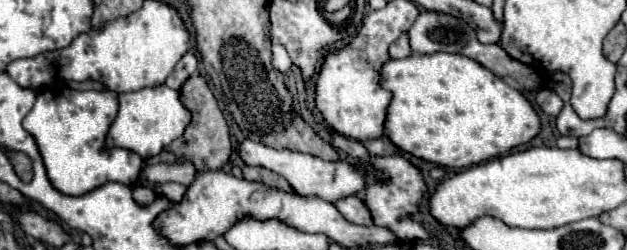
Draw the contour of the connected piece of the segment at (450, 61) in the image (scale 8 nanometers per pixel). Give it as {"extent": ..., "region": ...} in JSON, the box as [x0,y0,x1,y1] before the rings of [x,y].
{"extent":[380,52,540,168],"region":[[[436,52],[390,60],[382,68],[380,84],[394,94],[386,116],[386,132],[390,140],[398,148],[446,168],[468,168],[502,156],[520,144],[528,144],[540,132],[540,118],[532,104],[516,88],[510,88],[488,68],[462,54]]]}

